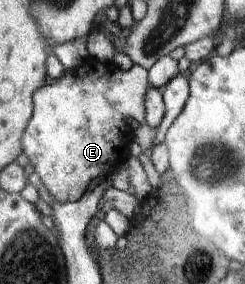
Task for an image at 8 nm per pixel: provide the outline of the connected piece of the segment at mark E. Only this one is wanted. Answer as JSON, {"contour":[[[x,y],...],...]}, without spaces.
{"contour":[[[88,59],[84,61],[79,68],[74,68],[74,70],[61,70],[54,84],[44,85],[34,91],[33,113],[28,126],[24,129],[21,143],[24,154],[28,156],[28,160],[34,167],[34,171],[40,176],[42,184],[45,186],[44,195],[47,198],[61,203],[76,203],[84,196],[84,193],[89,190],[93,181],[99,177],[106,178],[112,176],[114,172],[120,170],[124,166],[127,157],[130,156],[129,148],[130,144],[134,141],[133,133],[135,132],[131,128],[130,123],[128,123],[128,120],[132,120],[133,118],[140,125],[145,124],[145,94],[149,87],[150,84],[147,79],[147,70],[141,66],[134,65],[129,70],[122,70],[112,62],[106,64],[102,61]]]}

